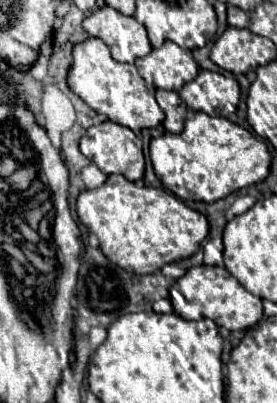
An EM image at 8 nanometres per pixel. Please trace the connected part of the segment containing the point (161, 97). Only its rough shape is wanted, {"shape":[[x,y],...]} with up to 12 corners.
{"shape":[[156,90],[166,132],[180,132],[188,106],[178,92]]}

